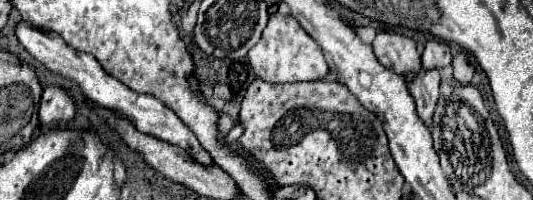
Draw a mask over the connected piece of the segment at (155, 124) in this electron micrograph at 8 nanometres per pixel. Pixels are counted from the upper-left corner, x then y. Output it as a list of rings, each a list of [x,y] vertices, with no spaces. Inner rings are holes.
[[[18,20],[16,22],[16,38],[20,40],[20,44],[36,58],[40,60],[46,68],[50,68],[52,72],[58,72],[66,78],[72,78],[78,82],[78,86],[84,90],[84,94],[104,106],[104,108],[110,108],[110,110],[118,110],[122,114],[126,114],[134,126],[140,130],[140,132],[146,132],[146,134],[152,134],[164,142],[170,142],[174,146],[180,146],[182,150],[186,150],[190,156],[194,156],[198,162],[202,162],[204,166],[208,164],[214,164],[214,160],[210,158],[210,154],[200,146],[196,134],[174,114],[174,110],[170,110],[164,102],[160,102],[158,98],[154,98],[152,94],[138,94],[134,90],[130,90],[128,86],[124,86],[120,80],[116,80],[114,76],[110,76],[100,64],[98,60],[92,56],[92,54],[86,54],[86,52],[80,52],[80,50],[74,50],[70,48],[66,42],[62,42],[62,36],[60,34],[54,34],[54,32],[44,32],[40,28],[34,28],[30,26],[28,22],[24,20]]]

